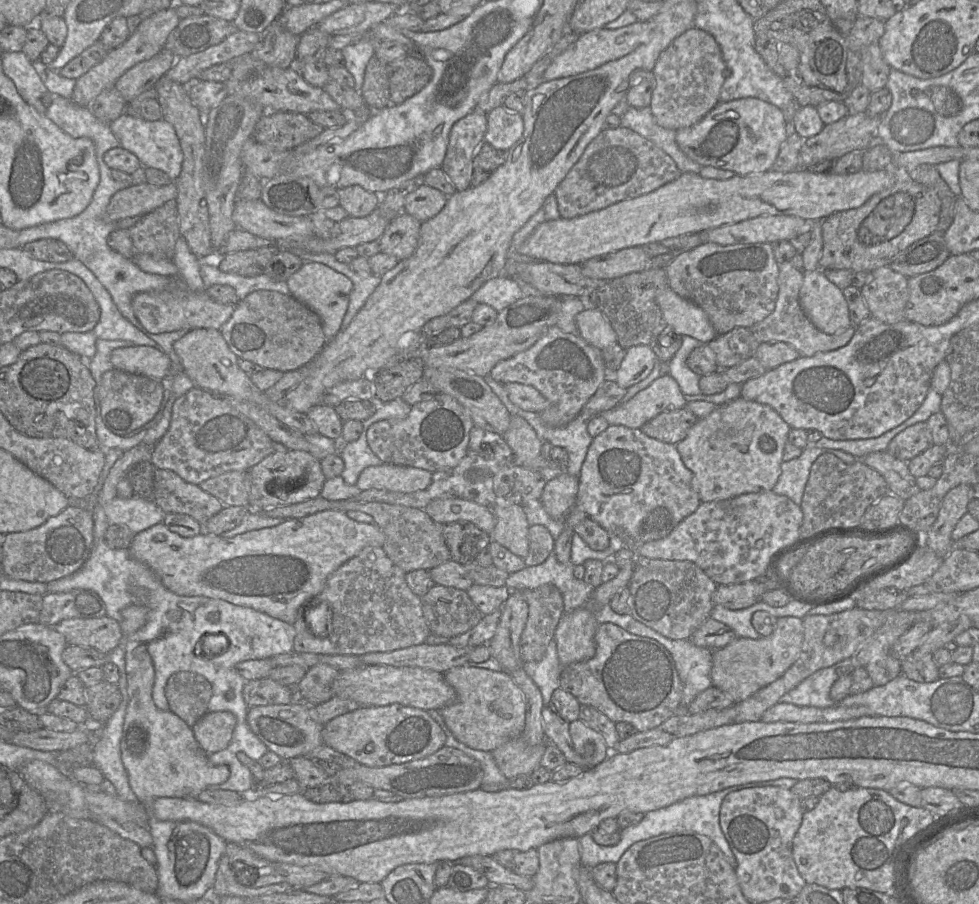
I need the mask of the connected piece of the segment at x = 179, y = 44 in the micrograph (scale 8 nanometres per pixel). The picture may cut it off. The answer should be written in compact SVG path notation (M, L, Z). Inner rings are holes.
M209 15L183 18L168 35L164 49L171 51L177 58L188 56L220 43L234 30L236 27L232 21L229 22Z

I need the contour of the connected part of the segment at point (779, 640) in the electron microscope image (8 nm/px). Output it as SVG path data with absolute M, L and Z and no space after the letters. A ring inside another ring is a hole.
M780 617L773 633L758 639L737 637L728 645L713 650L711 670L712 686L729 693L735 703L751 695L781 677L797 660L804 640L803 619Z

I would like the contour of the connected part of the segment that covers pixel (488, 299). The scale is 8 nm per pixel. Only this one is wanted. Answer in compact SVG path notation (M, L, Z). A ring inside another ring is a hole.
M502 273L486 281L469 299L487 304L499 312L524 296L521 286L512 277Z

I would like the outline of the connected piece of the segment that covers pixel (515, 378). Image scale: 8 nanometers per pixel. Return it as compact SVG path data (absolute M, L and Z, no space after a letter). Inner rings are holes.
M555 324L531 347L498 362L489 376L502 385L520 383L533 386L548 401L548 406L539 413L543 423L561 427L578 417L587 401L607 379L607 369L601 350L578 334L562 331Z

